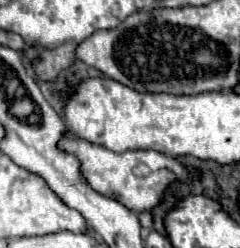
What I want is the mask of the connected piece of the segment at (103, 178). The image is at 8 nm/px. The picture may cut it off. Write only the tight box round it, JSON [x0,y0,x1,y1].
[58,138,192,212]

